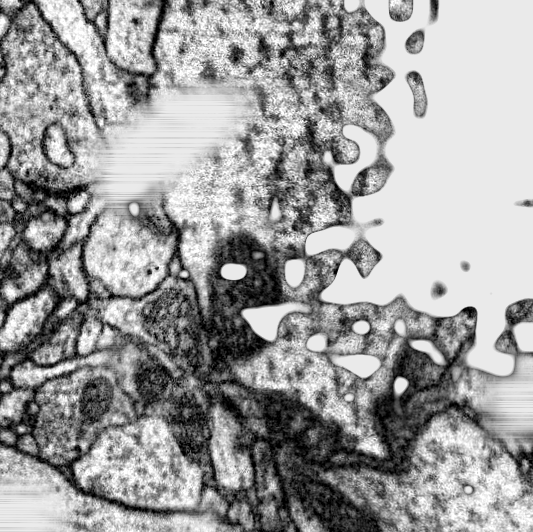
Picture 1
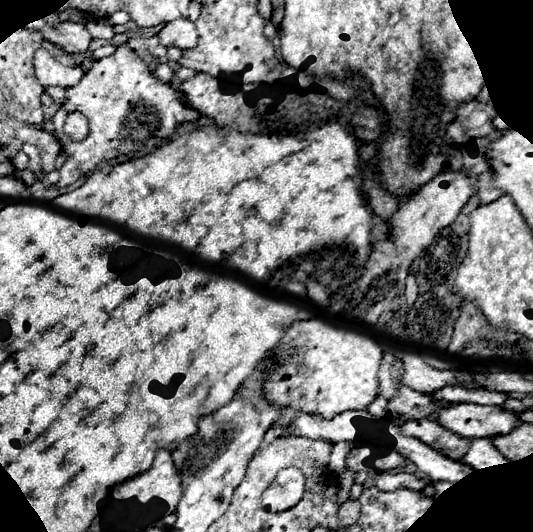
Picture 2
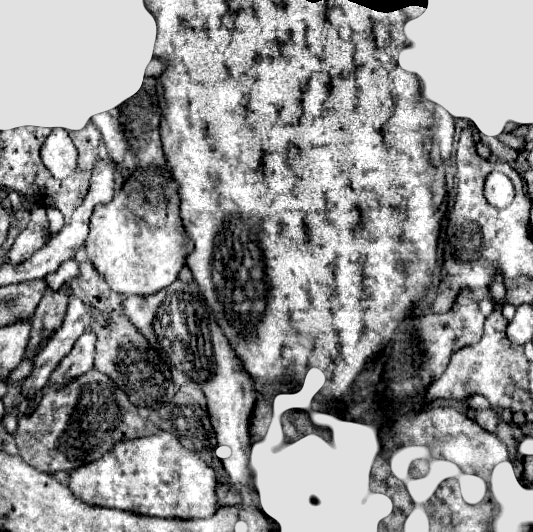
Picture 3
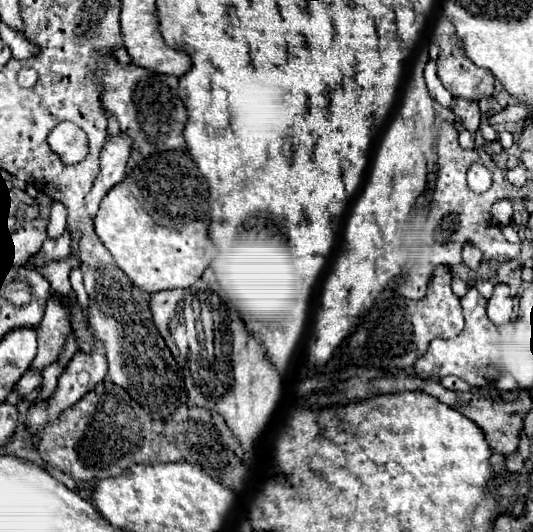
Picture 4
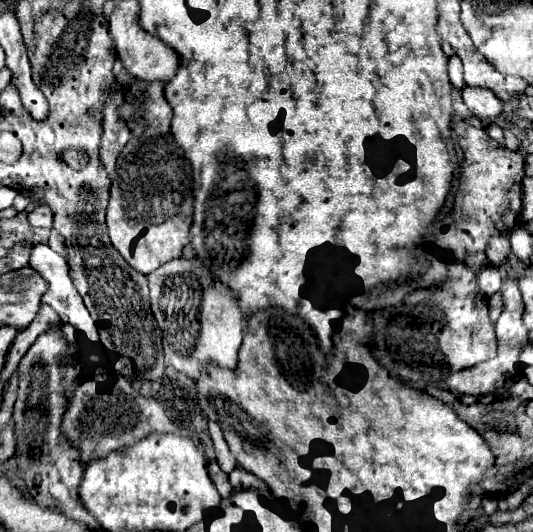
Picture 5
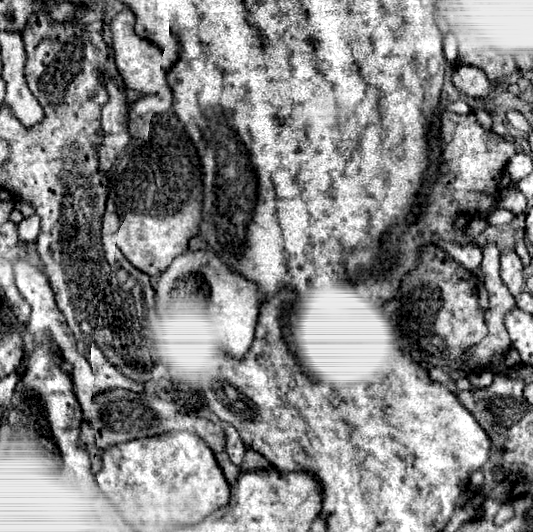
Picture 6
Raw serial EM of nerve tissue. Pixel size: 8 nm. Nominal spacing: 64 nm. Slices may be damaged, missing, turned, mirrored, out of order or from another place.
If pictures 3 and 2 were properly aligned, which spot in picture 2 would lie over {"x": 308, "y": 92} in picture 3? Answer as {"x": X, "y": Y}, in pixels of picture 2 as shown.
{"x": 104, "y": 308}

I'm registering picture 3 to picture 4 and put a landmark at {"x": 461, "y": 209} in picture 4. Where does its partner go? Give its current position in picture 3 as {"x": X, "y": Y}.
{"x": 480, "y": 221}

